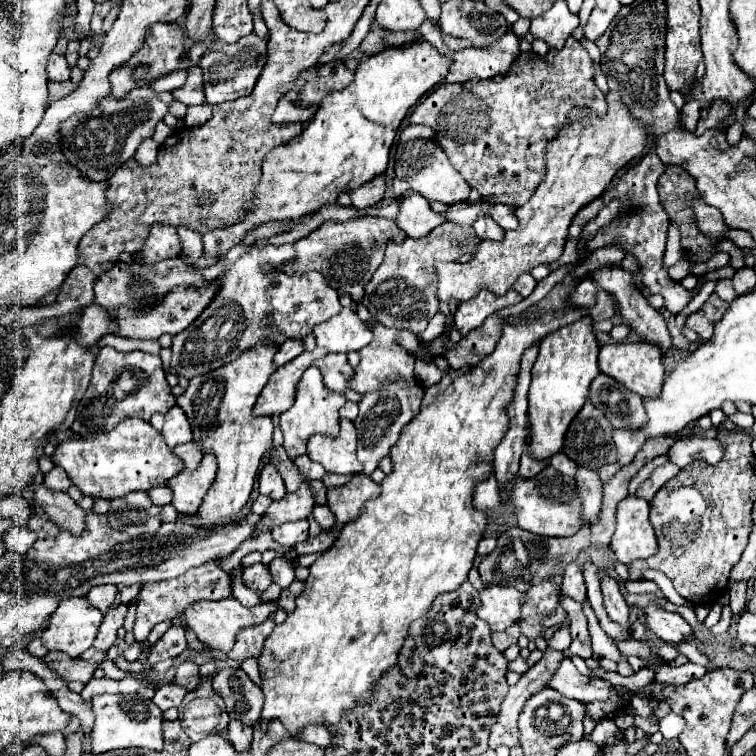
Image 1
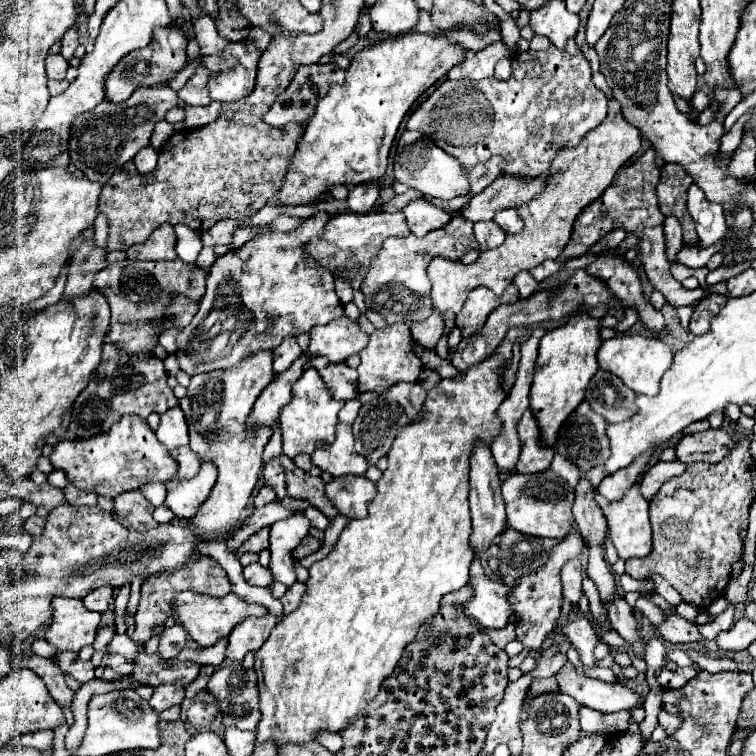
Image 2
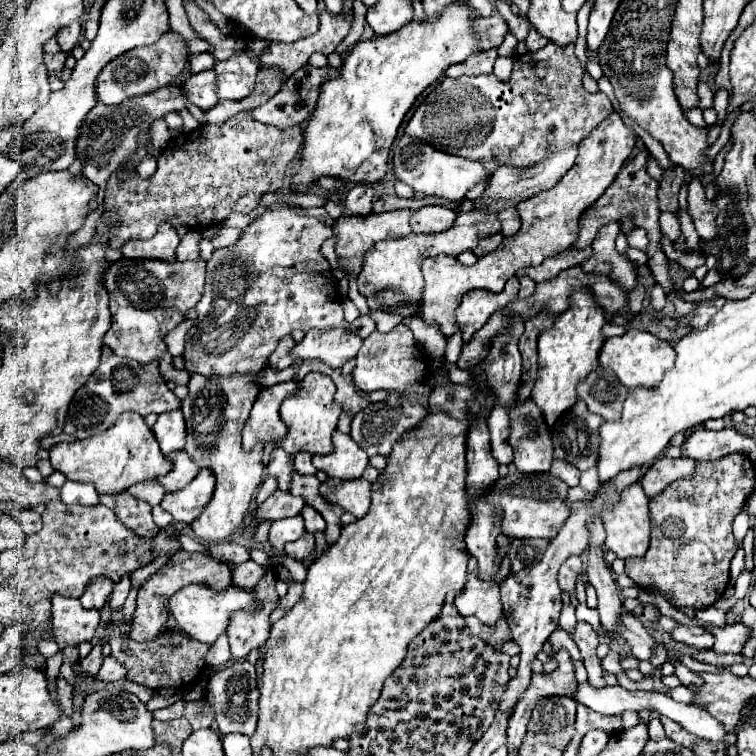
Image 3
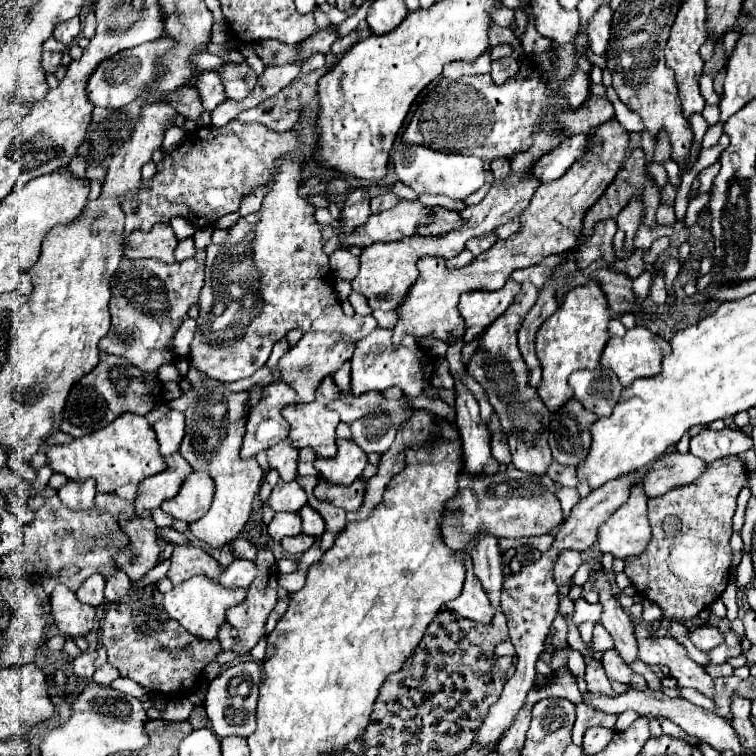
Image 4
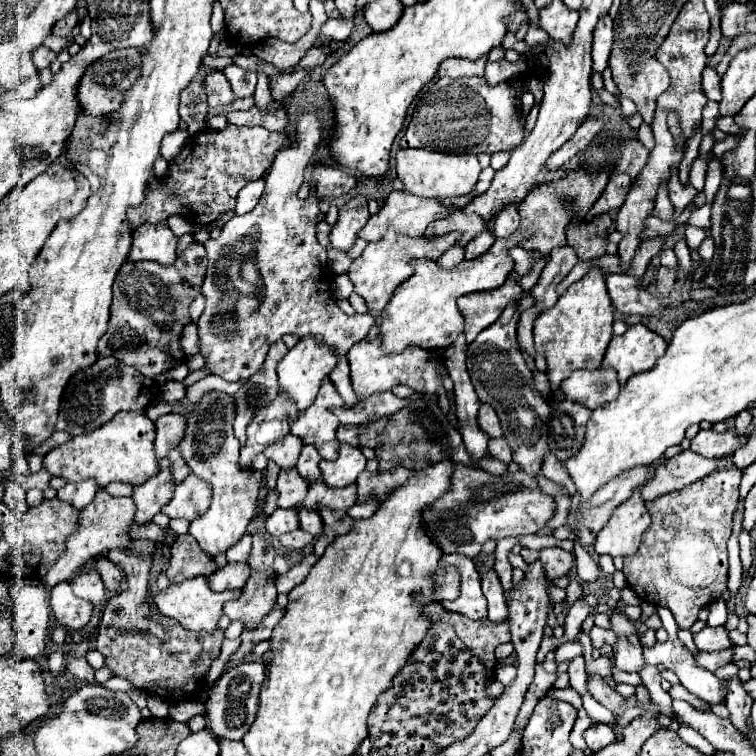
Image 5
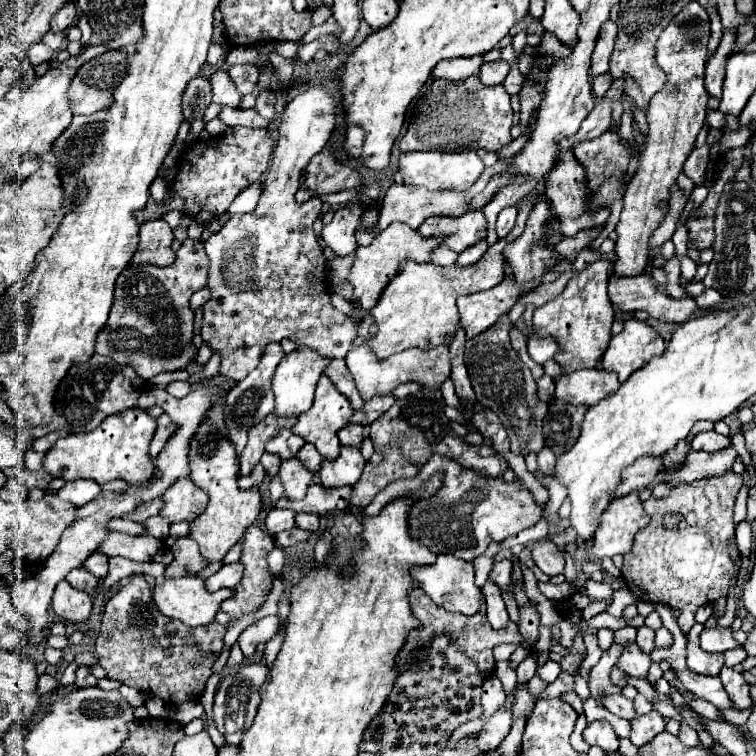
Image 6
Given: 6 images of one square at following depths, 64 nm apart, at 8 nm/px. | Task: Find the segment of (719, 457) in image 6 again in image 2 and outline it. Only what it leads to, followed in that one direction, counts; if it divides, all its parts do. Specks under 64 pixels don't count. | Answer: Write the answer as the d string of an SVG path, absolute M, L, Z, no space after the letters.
M678 460L654 464L654 466L646 472L646 476L644 476L642 484L640 484L642 496L644 496L646 500L652 500L652 496L660 490L660 486L662 486L666 480L670 480L670 478L680 476L680 474L684 472L684 468L686 468L686 464L680 464Z

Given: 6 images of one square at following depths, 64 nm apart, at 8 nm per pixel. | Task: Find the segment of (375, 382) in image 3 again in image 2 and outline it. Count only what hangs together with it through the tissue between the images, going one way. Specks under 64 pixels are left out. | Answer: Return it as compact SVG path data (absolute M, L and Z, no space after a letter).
M392 324L370 334L368 346L360 352L360 366L358 370L358 392L376 392L382 394L392 384L398 382L416 382L422 370L422 362L412 352L412 336L410 328L404 324Z

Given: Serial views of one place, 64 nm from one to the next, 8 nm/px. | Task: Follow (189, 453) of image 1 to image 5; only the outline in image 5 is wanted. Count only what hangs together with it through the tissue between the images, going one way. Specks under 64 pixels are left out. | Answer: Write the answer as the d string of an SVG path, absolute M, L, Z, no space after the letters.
M162 458L160 460L160 472L156 476L146 480L144 484L134 486L133 500L137 506L136 522L144 524L150 522L154 514L160 512L168 500L172 500L174 494L174 478L172 478L172 462Z

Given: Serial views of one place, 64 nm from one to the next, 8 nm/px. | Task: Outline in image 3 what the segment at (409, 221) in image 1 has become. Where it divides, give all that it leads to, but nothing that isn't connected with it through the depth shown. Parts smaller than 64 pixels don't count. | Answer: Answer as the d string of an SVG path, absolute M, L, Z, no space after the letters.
M424 206L412 212L410 226L414 234L436 234L444 232L454 224L456 214L450 208L442 206Z

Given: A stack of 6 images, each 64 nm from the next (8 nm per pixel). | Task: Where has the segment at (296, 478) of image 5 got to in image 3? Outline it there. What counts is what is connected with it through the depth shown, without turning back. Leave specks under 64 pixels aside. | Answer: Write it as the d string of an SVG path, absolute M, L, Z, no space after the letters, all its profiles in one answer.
M276 492L272 494L264 504L260 504L256 508L256 522L264 522L264 520L280 520L280 518L288 518L288 516L296 516L300 514L304 506L304 500L288 494L288 492Z

